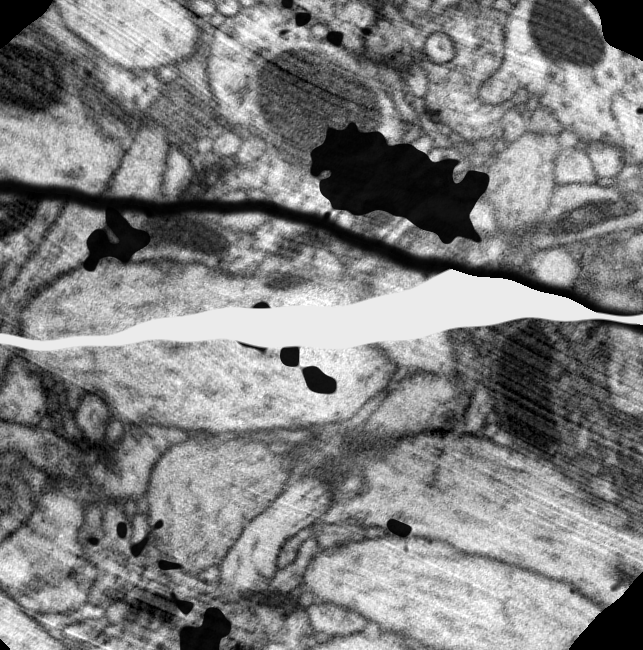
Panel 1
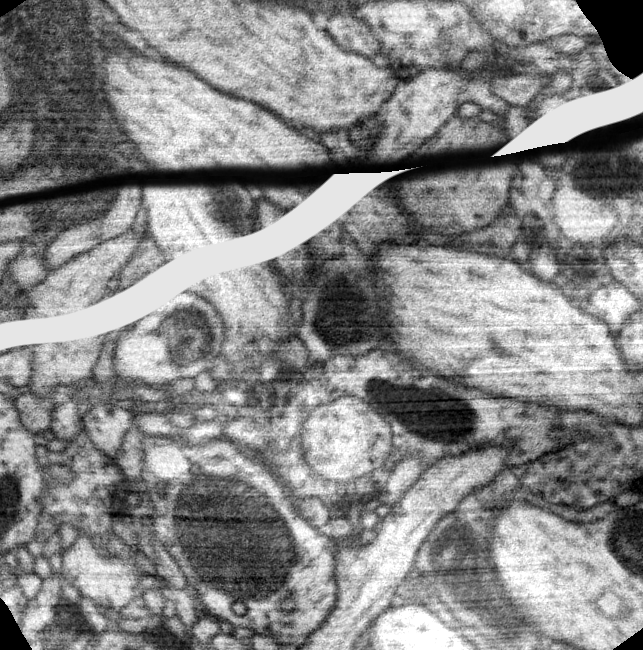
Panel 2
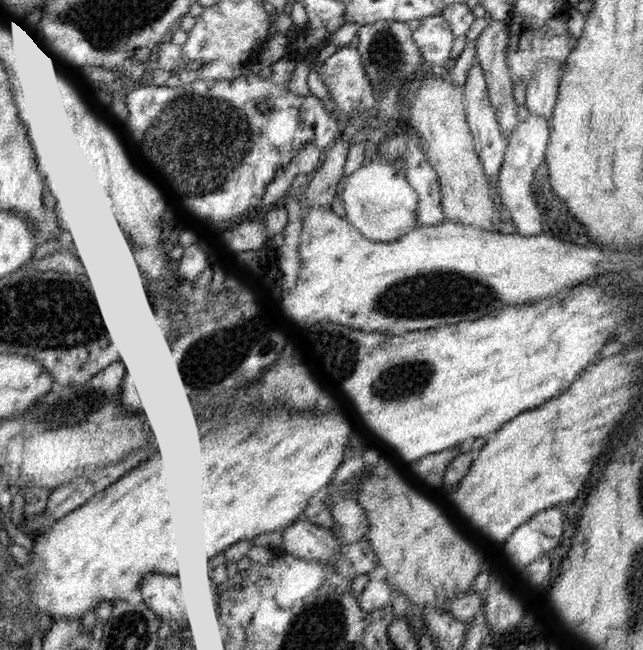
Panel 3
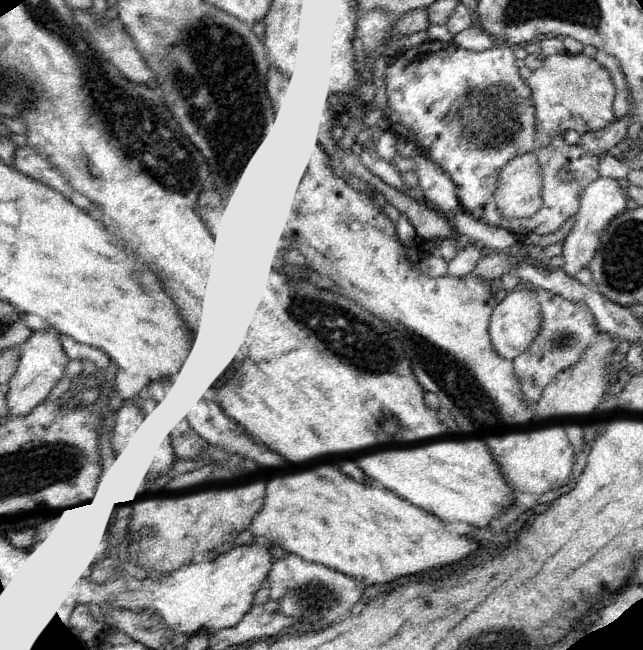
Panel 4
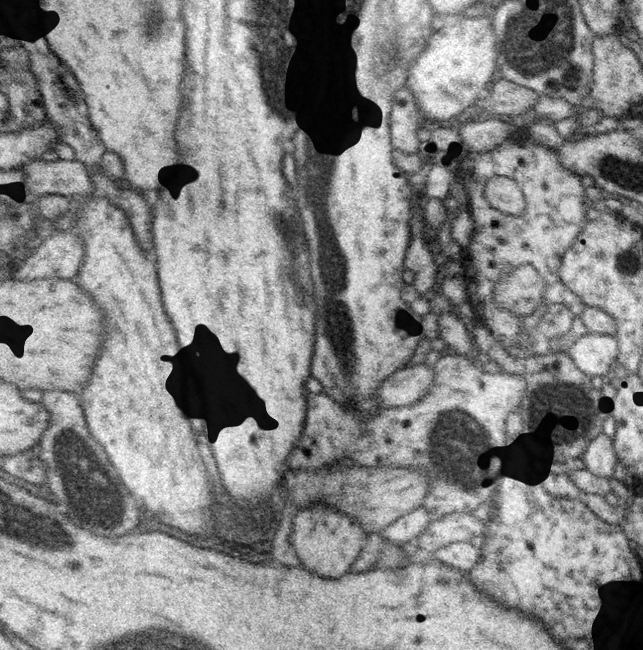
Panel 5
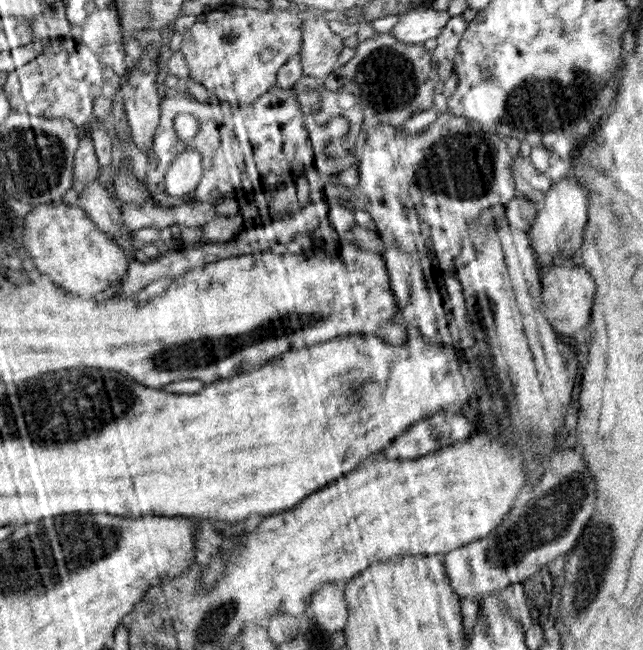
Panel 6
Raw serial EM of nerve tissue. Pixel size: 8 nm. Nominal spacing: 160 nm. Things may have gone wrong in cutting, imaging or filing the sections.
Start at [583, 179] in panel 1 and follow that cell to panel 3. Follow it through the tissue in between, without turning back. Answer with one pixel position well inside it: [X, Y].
[433, 35]

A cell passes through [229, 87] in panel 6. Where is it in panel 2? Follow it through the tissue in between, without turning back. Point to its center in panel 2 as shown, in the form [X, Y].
[94, 571]

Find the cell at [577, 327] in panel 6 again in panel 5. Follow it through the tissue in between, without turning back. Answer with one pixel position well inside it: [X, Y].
[326, 542]

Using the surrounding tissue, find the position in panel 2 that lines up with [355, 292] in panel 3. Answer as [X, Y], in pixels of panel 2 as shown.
[269, 309]

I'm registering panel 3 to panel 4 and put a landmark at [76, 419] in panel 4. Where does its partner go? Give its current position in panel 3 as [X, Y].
[281, 603]

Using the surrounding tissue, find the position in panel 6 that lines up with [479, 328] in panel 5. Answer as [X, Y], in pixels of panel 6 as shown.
[317, 170]

